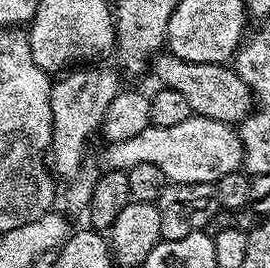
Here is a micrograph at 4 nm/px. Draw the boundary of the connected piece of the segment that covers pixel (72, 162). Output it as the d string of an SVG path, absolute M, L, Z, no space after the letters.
M95 67L76 68L74 71L63 75L68 75L68 77L63 77L60 81L58 78L58 81L51 88L53 135L51 136L49 161L54 172L60 178L63 176L64 179L70 179L79 172L85 161L83 148L86 147L87 140L94 133L98 134L100 132L105 107L109 107L109 103L113 103L113 99L121 92L118 77L120 74L114 68L112 68L113 70L91 68Z

